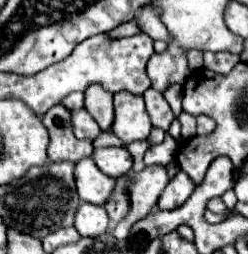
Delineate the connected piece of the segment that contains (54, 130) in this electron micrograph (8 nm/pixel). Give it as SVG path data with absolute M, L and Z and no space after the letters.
M63 105L51 107L43 117L43 125L49 131L51 143L49 143L49 159L51 161L81 161L85 157L91 157L93 153L93 141L79 140L73 135L71 129L71 117L69 109Z

